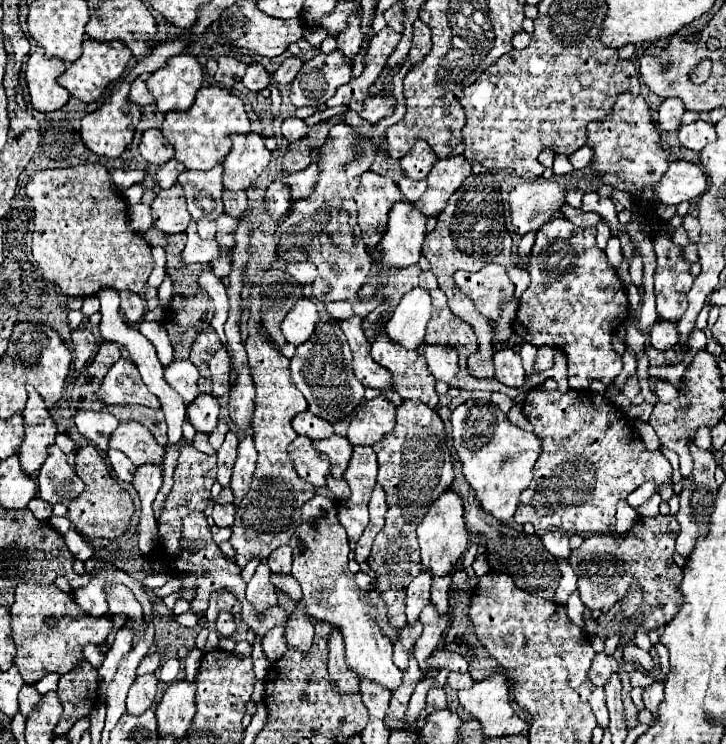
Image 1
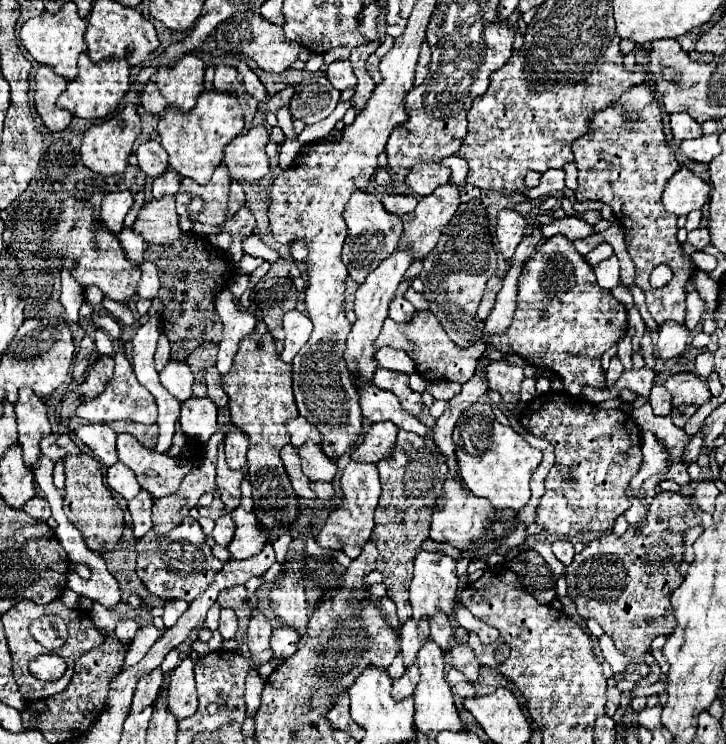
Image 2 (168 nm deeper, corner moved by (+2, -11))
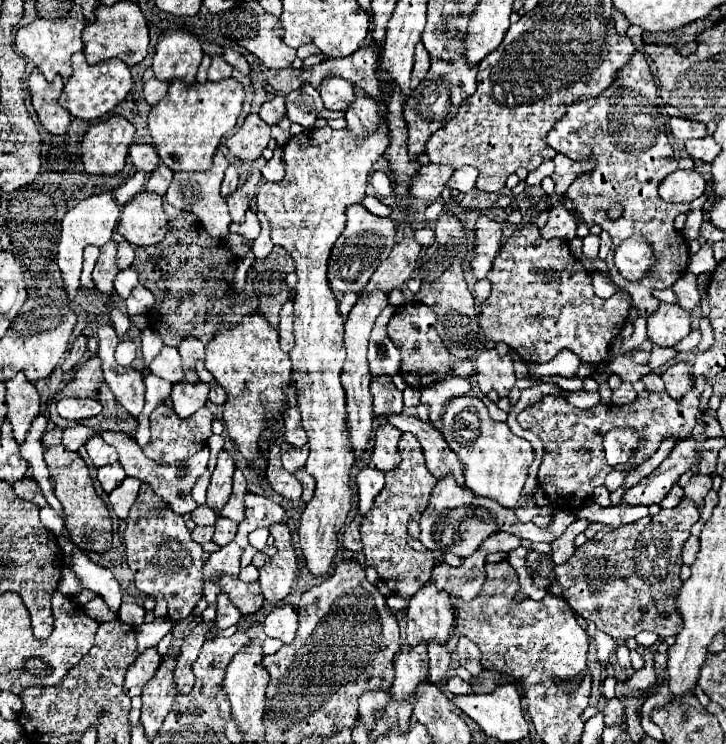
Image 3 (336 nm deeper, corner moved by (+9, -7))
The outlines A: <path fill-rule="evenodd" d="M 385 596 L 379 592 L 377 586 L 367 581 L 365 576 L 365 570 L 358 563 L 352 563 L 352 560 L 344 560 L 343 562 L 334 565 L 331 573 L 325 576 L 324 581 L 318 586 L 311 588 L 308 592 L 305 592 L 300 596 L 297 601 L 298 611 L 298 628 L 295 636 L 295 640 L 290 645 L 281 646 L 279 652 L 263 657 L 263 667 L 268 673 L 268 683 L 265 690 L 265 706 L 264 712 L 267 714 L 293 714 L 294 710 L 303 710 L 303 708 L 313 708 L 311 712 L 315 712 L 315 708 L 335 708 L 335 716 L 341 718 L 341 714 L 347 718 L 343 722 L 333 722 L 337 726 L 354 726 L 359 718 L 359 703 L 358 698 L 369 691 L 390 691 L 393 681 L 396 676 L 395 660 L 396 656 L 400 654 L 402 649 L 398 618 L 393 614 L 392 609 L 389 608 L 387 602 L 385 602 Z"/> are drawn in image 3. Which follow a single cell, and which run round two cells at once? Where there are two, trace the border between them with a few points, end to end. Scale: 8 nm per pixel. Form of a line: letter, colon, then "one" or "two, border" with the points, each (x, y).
A: one

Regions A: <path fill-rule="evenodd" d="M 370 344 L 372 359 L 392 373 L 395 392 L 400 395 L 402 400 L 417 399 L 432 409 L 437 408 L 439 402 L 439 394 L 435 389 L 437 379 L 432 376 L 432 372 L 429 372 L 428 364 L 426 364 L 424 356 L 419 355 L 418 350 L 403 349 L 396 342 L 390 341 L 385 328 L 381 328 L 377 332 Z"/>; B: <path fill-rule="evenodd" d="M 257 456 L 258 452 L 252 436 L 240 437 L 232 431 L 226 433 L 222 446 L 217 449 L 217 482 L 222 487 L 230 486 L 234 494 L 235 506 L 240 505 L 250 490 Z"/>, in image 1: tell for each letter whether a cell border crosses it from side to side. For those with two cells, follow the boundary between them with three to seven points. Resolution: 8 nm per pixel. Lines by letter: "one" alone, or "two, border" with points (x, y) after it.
A: one
B: two, border (240, 437), (237, 444), (235, 461), (232, 466), (230, 485)

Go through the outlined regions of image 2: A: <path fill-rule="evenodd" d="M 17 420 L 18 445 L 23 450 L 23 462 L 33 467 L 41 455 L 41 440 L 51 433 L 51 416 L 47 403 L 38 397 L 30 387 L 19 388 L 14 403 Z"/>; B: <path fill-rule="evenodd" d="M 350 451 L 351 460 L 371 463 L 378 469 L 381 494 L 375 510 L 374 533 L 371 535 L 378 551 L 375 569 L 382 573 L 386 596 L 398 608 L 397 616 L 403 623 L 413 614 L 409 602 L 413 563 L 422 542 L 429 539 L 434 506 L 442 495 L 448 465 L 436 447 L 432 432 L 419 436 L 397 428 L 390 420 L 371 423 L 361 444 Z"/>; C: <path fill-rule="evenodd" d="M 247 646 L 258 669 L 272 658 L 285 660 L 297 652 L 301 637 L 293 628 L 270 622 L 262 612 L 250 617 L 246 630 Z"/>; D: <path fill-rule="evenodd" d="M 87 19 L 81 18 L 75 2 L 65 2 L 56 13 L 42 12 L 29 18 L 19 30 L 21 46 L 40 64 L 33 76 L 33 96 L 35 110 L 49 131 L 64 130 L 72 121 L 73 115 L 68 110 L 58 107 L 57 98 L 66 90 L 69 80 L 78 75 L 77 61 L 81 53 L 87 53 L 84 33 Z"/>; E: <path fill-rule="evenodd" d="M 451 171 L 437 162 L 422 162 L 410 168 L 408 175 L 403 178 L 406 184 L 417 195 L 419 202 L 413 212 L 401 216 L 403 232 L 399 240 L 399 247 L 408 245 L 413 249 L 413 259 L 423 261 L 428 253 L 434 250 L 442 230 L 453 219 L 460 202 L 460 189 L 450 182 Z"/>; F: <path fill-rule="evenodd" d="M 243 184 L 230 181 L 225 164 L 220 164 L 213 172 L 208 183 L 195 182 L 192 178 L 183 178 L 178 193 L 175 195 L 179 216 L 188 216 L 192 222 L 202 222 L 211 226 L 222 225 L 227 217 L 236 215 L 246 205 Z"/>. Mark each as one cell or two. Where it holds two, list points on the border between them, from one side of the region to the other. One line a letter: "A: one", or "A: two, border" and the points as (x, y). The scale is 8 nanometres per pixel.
A: one
B: two, border (398, 428), (390, 454), (379, 459), (374, 464)
C: two, border (274, 625), (269, 639), (269, 648), (273, 657)
D: two, border (40, 64), (45, 63), (49, 65), (67, 81)
E: two, border (448, 181), (439, 184), (432, 191), (418, 198)
F: two, border (231, 181), (228, 186), (228, 198), (225, 207), (227, 216)

